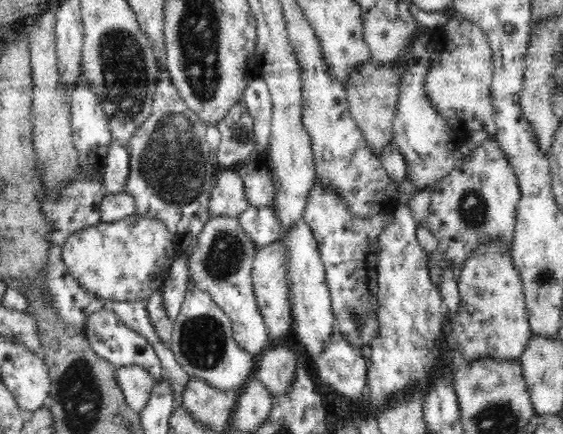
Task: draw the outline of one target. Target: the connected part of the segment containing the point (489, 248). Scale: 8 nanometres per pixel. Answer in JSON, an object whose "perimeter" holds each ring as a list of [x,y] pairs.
{"perimeter":[[[495,240],[475,247],[463,264],[458,291],[461,304],[451,324],[462,353],[460,359],[467,362],[479,358],[521,360],[532,332],[523,281],[511,259],[509,245],[503,240]]]}

